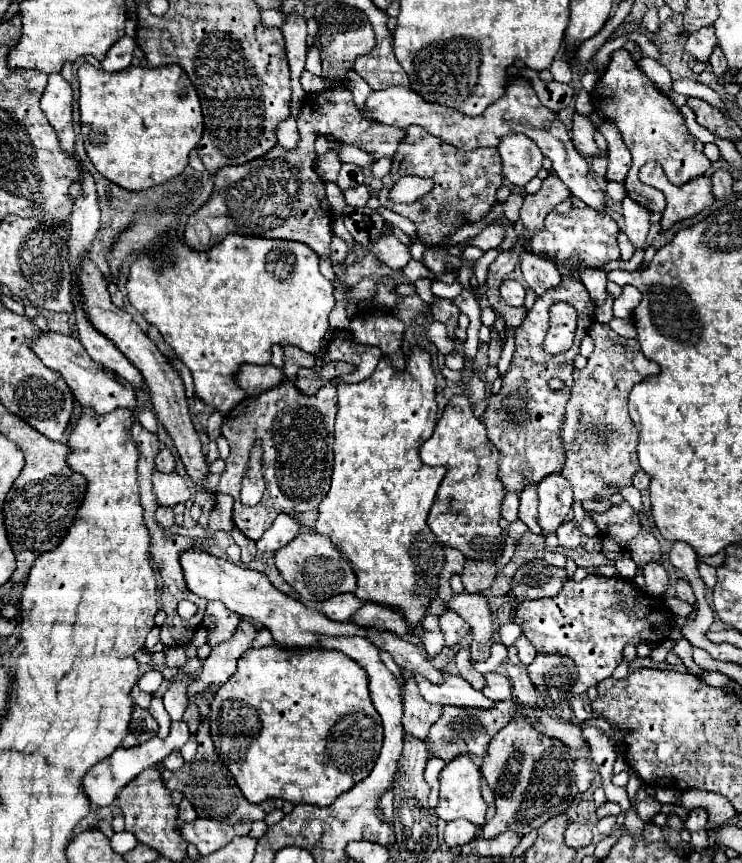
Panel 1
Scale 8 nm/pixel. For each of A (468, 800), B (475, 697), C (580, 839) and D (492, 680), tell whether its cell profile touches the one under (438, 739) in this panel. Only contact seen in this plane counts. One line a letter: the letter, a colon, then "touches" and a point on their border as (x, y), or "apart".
A: touches (463, 754)
B: touches (469, 706)
C: apart
D: touches (502, 700)

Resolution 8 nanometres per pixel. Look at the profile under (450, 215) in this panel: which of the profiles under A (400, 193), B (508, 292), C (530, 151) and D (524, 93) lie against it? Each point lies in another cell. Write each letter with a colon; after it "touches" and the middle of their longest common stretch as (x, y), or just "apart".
A: touches (417, 199)
B: apart
C: touches (501, 162)
D: touches (447, 141)

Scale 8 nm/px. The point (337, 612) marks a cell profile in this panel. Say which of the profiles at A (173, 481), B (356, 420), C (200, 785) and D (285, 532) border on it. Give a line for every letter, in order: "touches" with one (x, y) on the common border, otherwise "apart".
A: apart
B: touches (357, 597)
C: apart
D: apart

